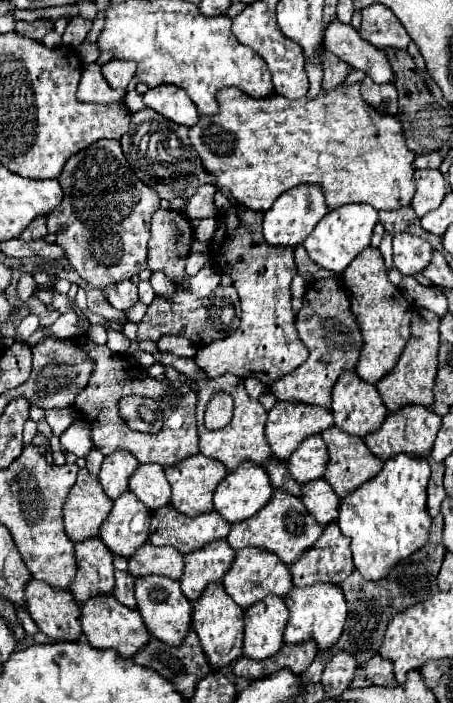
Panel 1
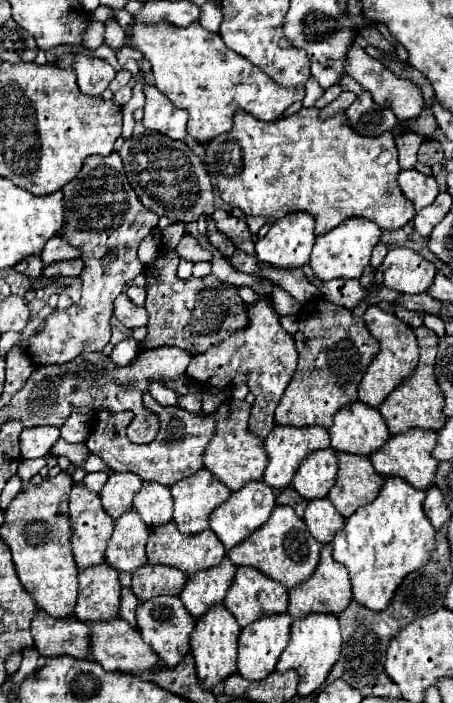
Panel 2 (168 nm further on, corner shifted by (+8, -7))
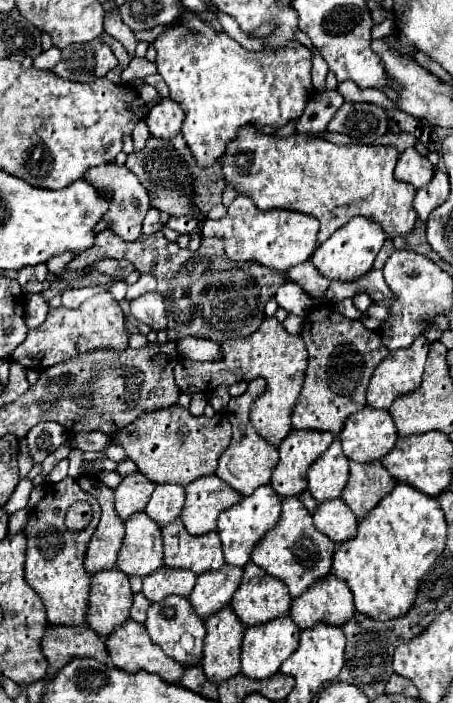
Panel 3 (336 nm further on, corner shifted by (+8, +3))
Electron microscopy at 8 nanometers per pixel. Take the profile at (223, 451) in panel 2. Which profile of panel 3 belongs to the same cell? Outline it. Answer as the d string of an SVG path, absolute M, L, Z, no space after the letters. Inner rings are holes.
M256 378L248 384L248 392L244 392L242 396L236 396L236 398L230 398L228 402L228 408L226 408L226 416L232 424L232 442L230 446L226 448L226 452L220 456L218 460L218 470L216 474L226 482L230 484L232 488L236 488L242 496L250 496L258 486L262 484L268 484L270 482L270 474L272 474L272 468L278 464L278 452L272 444L268 444L262 436L256 434L256 430L250 426L250 420L248 420L248 414L250 414L250 406L252 402L264 392L266 388L266 382L264 378Z

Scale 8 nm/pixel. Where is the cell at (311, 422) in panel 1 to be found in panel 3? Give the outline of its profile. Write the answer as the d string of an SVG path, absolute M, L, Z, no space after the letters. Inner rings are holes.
M290 430L286 440L278 444L280 462L272 472L270 486L280 496L298 496L306 490L308 466L332 444L332 432L298 432Z

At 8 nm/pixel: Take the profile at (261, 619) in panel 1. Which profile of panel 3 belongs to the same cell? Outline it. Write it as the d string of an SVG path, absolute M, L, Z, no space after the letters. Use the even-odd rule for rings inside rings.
M288 614L278 616L270 622L264 622L264 624L250 626L244 634L244 640L242 640L242 652L240 652L242 672L246 676L258 678L258 680L276 674L280 664L294 652L294 648L298 648L298 640L300 640L300 628L290 620Z

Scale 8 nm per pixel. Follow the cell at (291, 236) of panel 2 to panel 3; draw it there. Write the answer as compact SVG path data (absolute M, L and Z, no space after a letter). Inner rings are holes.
M238 196L230 206L228 214L220 220L206 220L202 224L202 236L222 236L226 254L230 260L256 260L276 272L284 272L290 266L306 262L316 250L316 234L320 222L314 216L306 216L294 210L258 210L246 196Z

